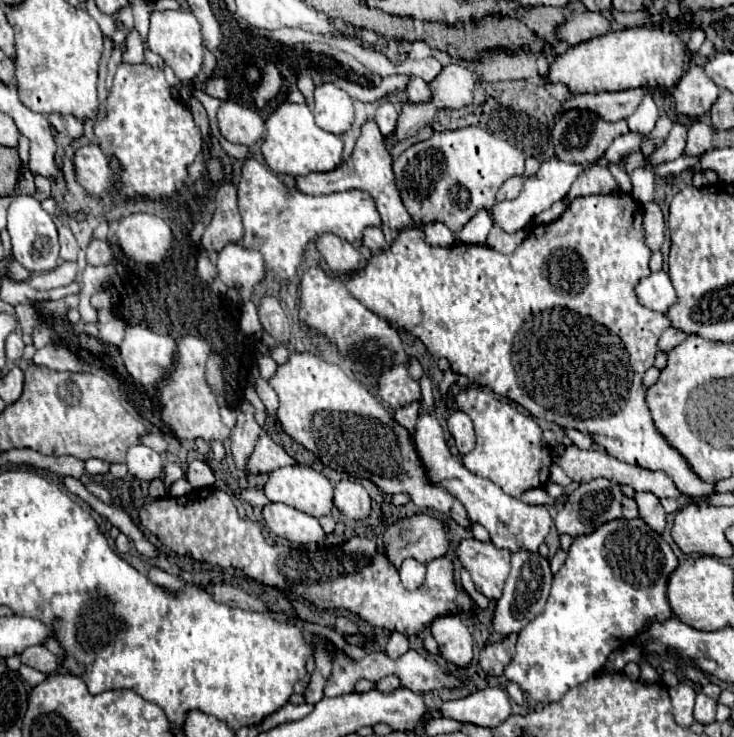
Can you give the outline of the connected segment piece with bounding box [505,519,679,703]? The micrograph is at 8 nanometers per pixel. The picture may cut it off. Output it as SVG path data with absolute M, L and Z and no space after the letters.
M613 519L585 537L575 537L563 567L553 577L545 611L519 633L515 657L505 667L507 681L517 683L539 703L559 701L571 687L593 677L605 665L609 653L631 641L651 619L665 621L673 617L665 591L667 579L677 565L679 561L667 541L643 519Z

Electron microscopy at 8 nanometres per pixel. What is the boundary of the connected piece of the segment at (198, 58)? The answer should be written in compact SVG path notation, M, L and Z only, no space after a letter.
M153 11L147 43L149 43L149 49L161 55L163 61L175 71L179 81L191 81L199 73L205 45L203 45L199 21L193 17L191 11Z

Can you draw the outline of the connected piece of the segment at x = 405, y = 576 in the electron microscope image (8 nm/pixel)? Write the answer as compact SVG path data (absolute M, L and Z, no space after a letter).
M405 559L399 567L399 573L405 589L417 589L425 581L425 565L415 559Z

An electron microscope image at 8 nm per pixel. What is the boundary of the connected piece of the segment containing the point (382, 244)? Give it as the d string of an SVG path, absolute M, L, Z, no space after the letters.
M379 227L365 229L365 233L363 233L363 245L369 247L369 249L383 249L383 251L389 247L389 243L385 241L385 237L383 237Z

